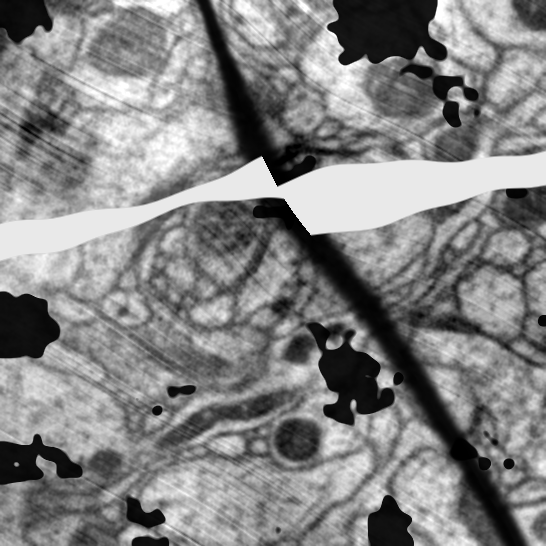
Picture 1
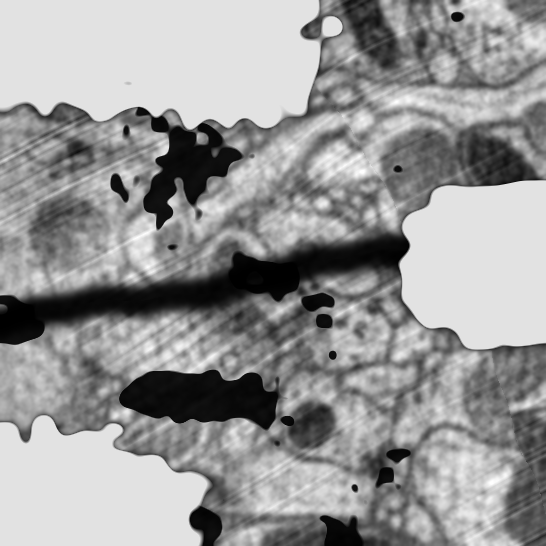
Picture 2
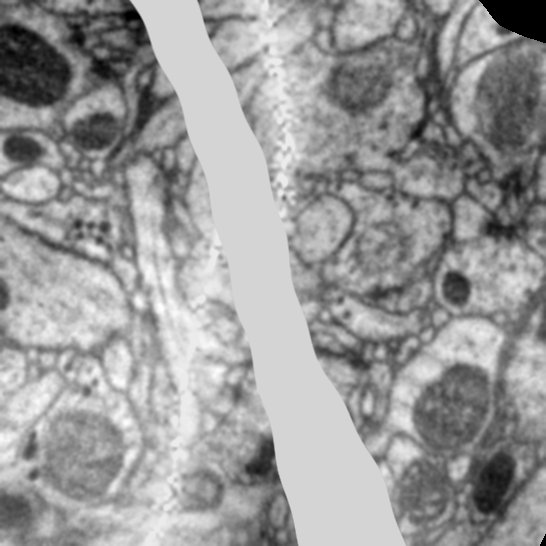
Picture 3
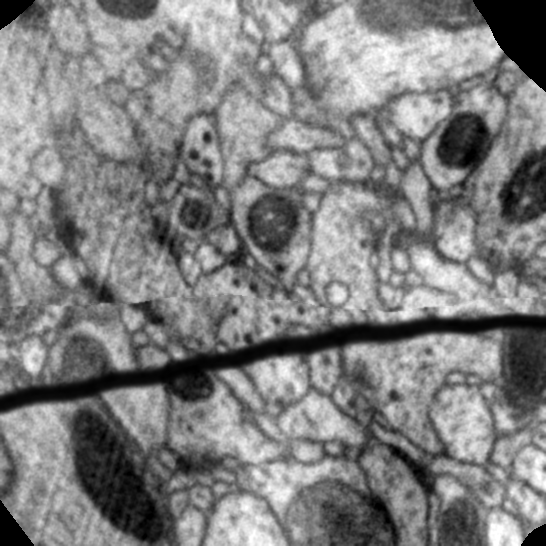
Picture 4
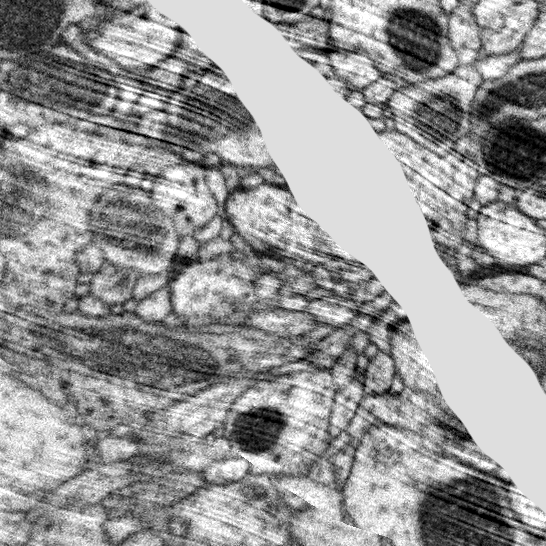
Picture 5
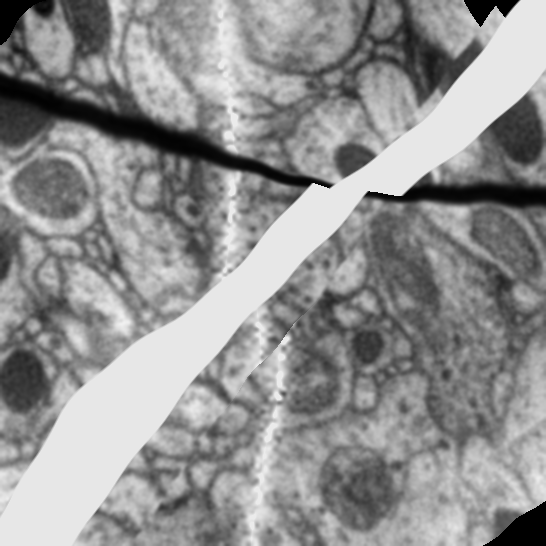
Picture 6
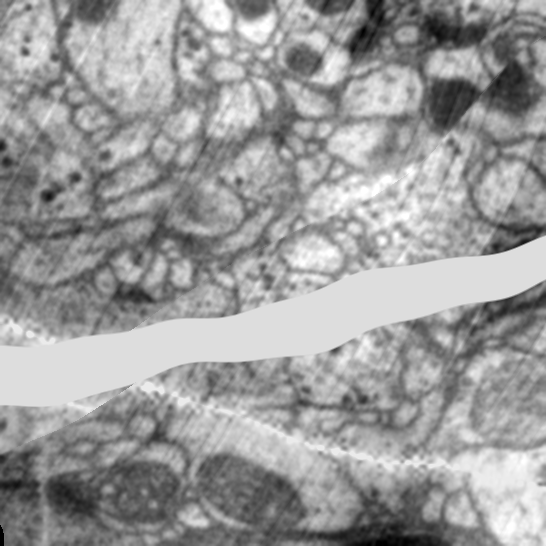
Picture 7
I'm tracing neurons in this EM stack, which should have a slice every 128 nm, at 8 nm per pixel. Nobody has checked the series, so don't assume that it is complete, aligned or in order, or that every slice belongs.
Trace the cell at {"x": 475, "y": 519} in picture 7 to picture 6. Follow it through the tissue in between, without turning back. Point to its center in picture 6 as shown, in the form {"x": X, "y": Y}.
{"x": 387, "y": 15}

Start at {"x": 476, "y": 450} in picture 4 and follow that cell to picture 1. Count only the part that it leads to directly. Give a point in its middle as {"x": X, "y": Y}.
{"x": 495, "y": 299}

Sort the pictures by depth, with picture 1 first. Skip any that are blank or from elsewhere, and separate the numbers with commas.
1, 5, 6, 2, 4, 7, 3

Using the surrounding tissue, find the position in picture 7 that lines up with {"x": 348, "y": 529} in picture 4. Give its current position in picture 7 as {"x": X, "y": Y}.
{"x": 528, "y": 397}

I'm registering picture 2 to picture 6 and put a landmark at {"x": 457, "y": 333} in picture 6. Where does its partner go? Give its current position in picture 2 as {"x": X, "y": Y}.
{"x": 132, "y": 323}

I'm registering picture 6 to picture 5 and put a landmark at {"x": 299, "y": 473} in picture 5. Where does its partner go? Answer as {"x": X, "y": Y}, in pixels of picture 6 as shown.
{"x": 369, "y": 114}

